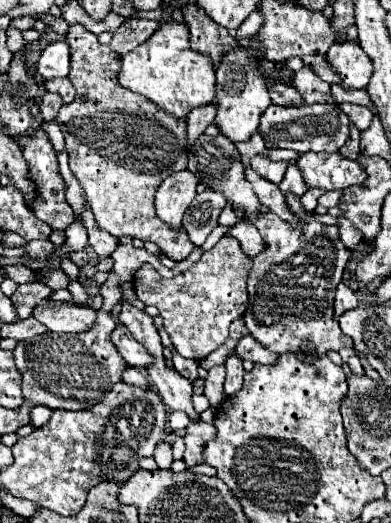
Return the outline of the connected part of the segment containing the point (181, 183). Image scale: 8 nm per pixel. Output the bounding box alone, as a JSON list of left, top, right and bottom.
[155,170,197,228]

